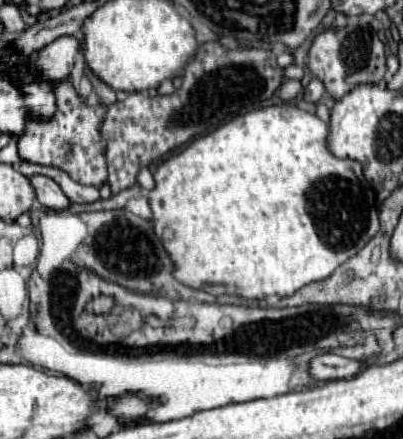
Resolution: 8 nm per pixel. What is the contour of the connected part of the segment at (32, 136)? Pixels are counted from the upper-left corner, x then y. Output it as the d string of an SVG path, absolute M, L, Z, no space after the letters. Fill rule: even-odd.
M63 79L51 87L57 95L57 115L53 115L49 123L41 123L41 119L29 119L29 127L25 127L17 139L19 157L29 163L57 167L69 173L69 177L77 183L99 189L103 183L107 183L107 157L101 137L101 125L105 117L97 115L95 107L77 93L71 79Z

